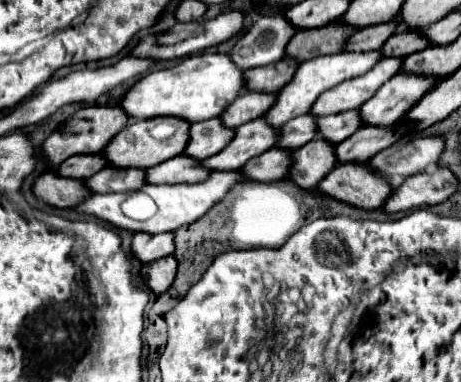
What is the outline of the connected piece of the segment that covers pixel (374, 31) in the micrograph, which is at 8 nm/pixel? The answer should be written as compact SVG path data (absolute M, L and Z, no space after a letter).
M399 20L383 22L383 24L373 24L355 30L355 34L347 40L345 50L379 50L383 42L399 28Z

